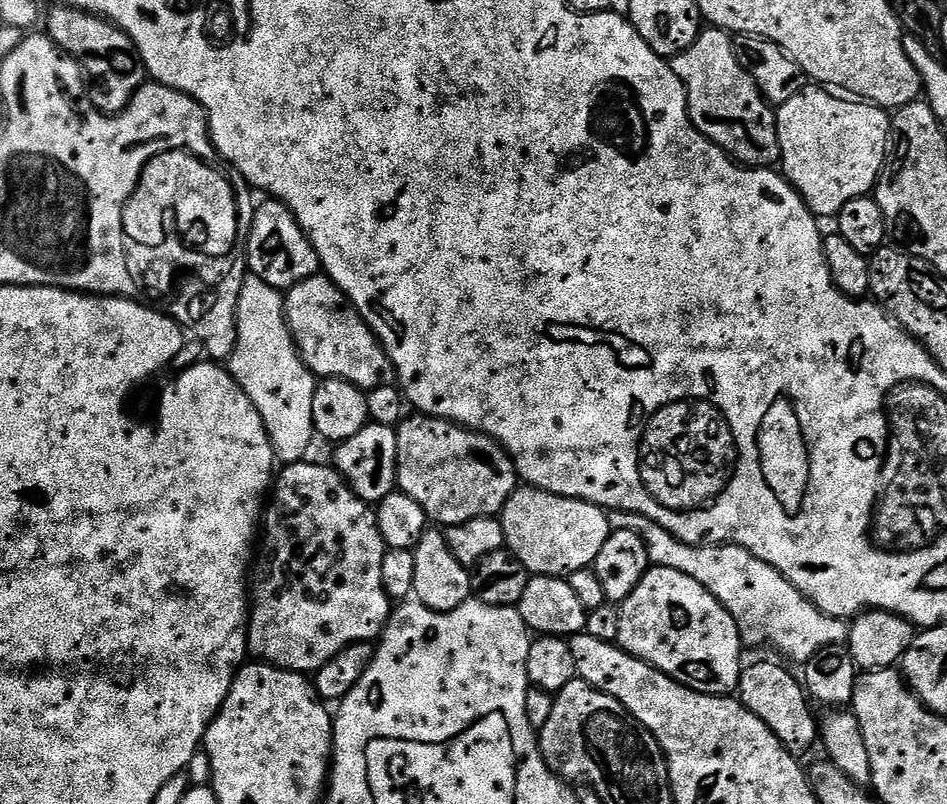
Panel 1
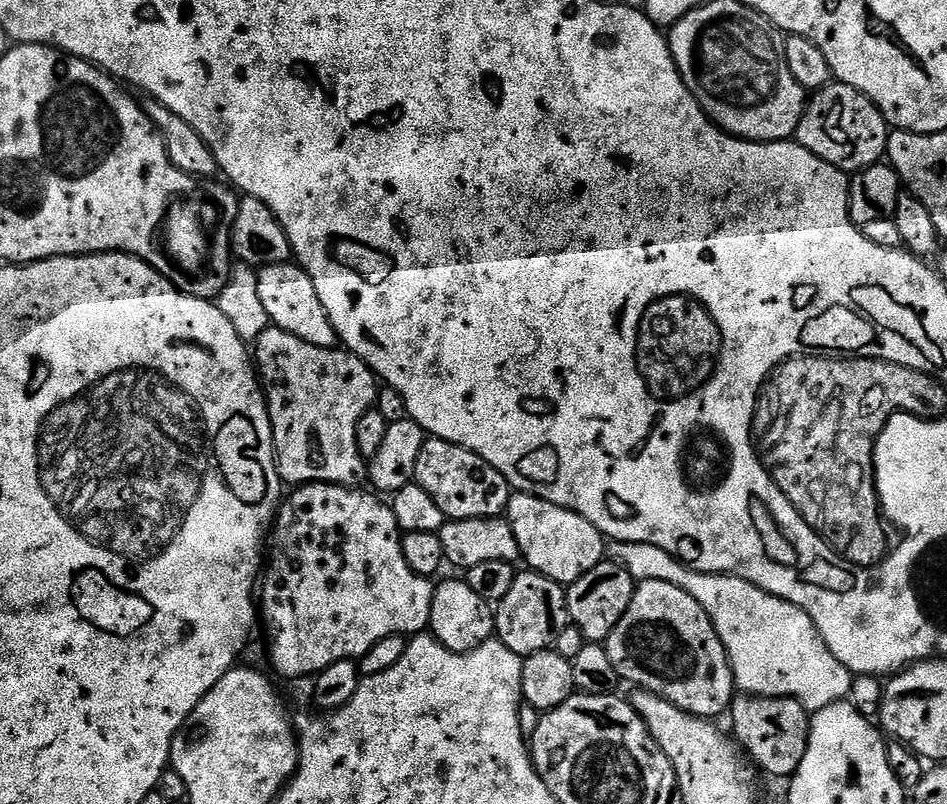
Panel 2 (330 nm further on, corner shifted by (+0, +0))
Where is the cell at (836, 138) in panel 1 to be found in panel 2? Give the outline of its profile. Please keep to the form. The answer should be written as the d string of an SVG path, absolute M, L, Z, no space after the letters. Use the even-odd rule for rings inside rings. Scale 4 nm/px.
M833 82L827 88L819 89L813 96L816 97L807 101L800 119L795 143L801 144L845 174L881 163L885 159L890 125L863 94L850 86Z

